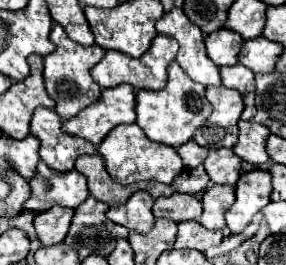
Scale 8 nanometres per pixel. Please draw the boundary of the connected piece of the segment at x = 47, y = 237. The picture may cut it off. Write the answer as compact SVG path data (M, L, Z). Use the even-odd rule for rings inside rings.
M50 208L48 212L36 214L34 228L42 246L54 246L64 240L72 220L72 212L72 208Z

